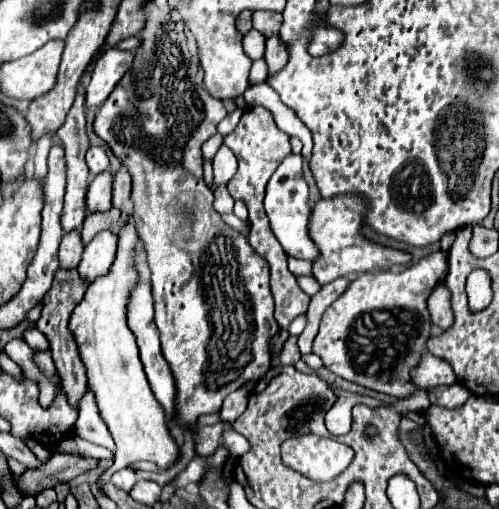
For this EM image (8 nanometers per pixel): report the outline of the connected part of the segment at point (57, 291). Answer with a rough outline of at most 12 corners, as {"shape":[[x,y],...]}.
{"shape":[[58,269],[38,331],[50,343],[62,389],[78,409],[86,371],[68,329],[86,293],[78,269]]}

